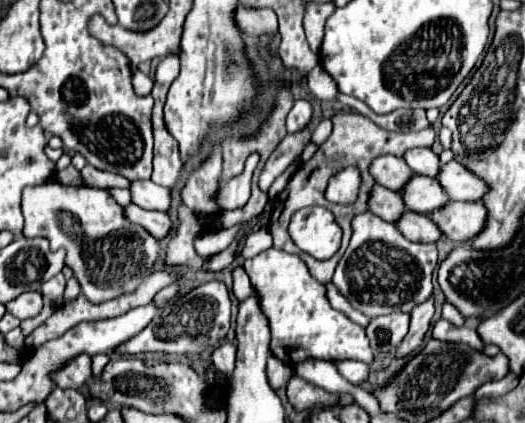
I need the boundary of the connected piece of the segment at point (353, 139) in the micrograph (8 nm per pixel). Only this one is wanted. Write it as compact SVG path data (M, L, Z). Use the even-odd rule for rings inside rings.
M336 113L332 117L332 133L330 137L318 147L318 151L314 153L312 161L306 161L304 165L298 167L298 171L292 175L292 179L288 181L286 189L278 195L278 209L272 209L272 215L270 215L270 225L268 225L268 231L270 235L274 237L274 247L282 249L282 251L290 251L290 253L296 253L300 255L300 249L294 245L290 233L288 233L288 223L292 219L292 215L302 209L302 207L312 207L312 205L320 205L320 207L328 207L330 211L334 211L334 217L336 217L336 223L342 227L344 231L344 237L342 237L342 247L338 249L338 253L328 259L328 261L306 261L306 265L310 267L310 273L322 281L322 283L328 283L334 275L334 269L338 265L338 261L342 259L346 247L348 247L348 241L350 241L350 219L354 217L354 213L360 213L360 207L362 207L362 213L368 211L368 199L370 199L370 191L372 187L376 185L372 173L370 173L370 163L380 157L380 155L396 155L396 157L402 157L408 149L414 149L414 147L432 147L432 143L436 141L436 129L430 125L418 133L394 133L394 131L386 131L386 129L380 129L378 125L374 125L368 117L360 115L360 113ZM348 165L358 165L360 173L362 173L362 187L360 187L360 195L358 195L358 203L352 205L352 207L340 207L340 209L334 209L338 205L332 205L324 199L324 189L326 189L326 179L330 179L334 173L338 173L340 169L348 167Z

